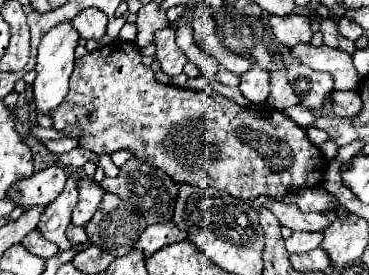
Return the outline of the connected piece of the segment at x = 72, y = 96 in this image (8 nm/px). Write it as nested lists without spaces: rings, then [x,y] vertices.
[[[113,40],[111,44],[101,46],[95,52],[87,52],[85,56],[75,60],[75,70],[71,74],[71,90],[63,98],[59,108],[55,108],[55,112],[51,112],[51,120],[53,120],[53,128],[57,132],[61,132],[63,136],[69,136],[69,138],[77,138],[79,146],[85,148],[85,150],[91,150],[95,154],[113,154],[117,150],[129,150],[133,156],[145,160],[147,164],[151,164],[151,166],[155,166],[159,170],[163,170],[177,184],[193,184],[193,186],[199,186],[199,188],[217,188],[221,192],[229,192],[233,198],[239,198],[243,202],[251,202],[251,200],[255,200],[259,196],[269,196],[269,198],[281,200],[285,194],[289,194],[293,190],[315,188],[315,186],[321,186],[323,180],[325,180],[327,160],[325,160],[323,152],[317,146],[313,146],[309,142],[305,130],[301,126],[297,126],[295,122],[291,122],[287,116],[283,116],[283,112],[279,112],[279,110],[275,110],[271,106],[243,108],[243,106],[235,104],[233,100],[227,100],[221,94],[213,92],[211,88],[207,88],[207,90],[185,90],[185,88],[177,88],[177,86],[171,86],[171,84],[159,84],[155,80],[155,72],[151,68],[143,66],[141,52],[137,50],[137,46],[131,44],[131,42],[123,42],[123,40]]]

